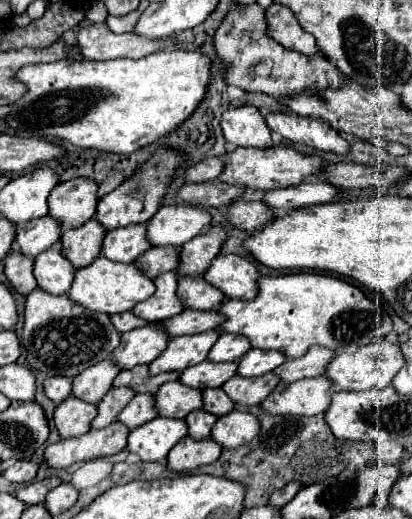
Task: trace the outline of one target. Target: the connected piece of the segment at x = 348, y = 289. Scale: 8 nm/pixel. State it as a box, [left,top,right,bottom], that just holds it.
[220,272,382,358]

